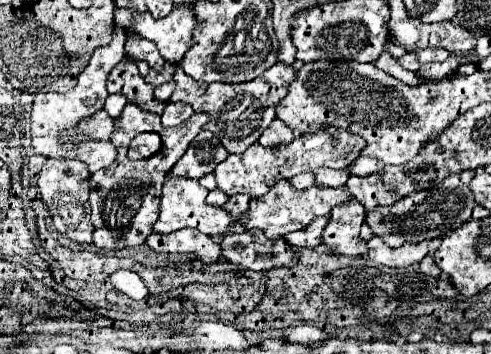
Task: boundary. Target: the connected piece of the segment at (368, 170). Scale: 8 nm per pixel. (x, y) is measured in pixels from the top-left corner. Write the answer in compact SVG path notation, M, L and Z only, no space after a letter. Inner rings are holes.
M359 156L351 166L349 166L349 172L351 174L357 174L357 176L369 176L377 170L383 168L383 162L375 160L375 158L367 158L367 156Z

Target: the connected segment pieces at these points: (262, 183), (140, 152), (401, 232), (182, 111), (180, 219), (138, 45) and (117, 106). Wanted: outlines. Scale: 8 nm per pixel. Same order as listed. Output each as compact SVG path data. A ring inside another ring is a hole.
M329 126L319 128L317 132L309 132L309 136L299 136L291 144L285 144L281 148L265 148L261 144L251 144L243 154L229 154L221 164L217 164L217 170L213 174L217 178L217 188L227 196L247 194L251 198L259 198L265 192L269 192L269 188L281 178L289 180L295 174L307 170L315 172L321 166L347 168L365 146L367 146L365 138Z
M143 132L141 136L135 136L129 144L129 160L141 160L157 154L161 150L161 136L155 132Z
M475 172L465 174L451 174L439 184L435 190L421 190L407 198L397 200L391 206L375 206L373 210L365 212L365 224L369 224L371 232L379 236L385 244L391 248L397 248L407 242L423 242L423 240L435 240L443 238L453 228L461 226L471 218L471 210L475 208L473 192L469 190L469 182L475 176Z
M167 102L165 110L161 114L161 122L163 122L163 126L179 126L179 124L187 122L191 114L193 114L193 108L189 108L189 104Z
M167 174L165 176L165 184L163 184L163 192L161 192L161 202L159 202L161 212L159 212L159 218L153 224L153 232L155 234L171 234L171 232L181 230L185 226L191 226L191 228L197 228L197 230L205 232L207 236L225 234L227 228L231 226L233 218L225 208L209 206L205 202L207 194L209 194L209 190L201 188L197 180L185 180L185 178Z
M127 32L127 42L125 42L125 52L135 58L135 60L143 60L149 64L149 68L153 68L155 72L159 72L159 68L165 66L165 60L161 58L161 54L157 52L155 44L151 40L145 40L141 36L135 36L133 32Z
M111 94L111 96L105 100L105 112L107 112L111 118L117 118L117 116L121 116L125 104L127 104L127 98L125 98L123 94Z

